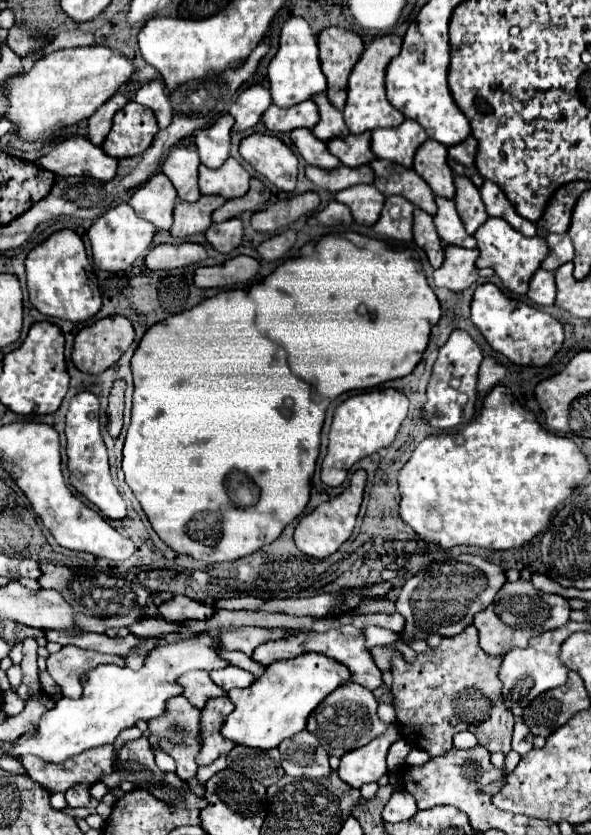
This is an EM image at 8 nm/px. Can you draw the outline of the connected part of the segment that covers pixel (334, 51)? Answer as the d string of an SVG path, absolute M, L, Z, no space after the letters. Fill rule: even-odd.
M324 28L318 36L320 46L320 62L322 70L328 78L326 96L330 102L342 110L346 104L348 76L362 56L364 42L358 34L344 28Z

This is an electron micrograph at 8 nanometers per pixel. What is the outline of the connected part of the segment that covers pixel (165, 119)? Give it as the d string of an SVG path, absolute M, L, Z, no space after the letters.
M150 80L148 84L144 84L136 94L136 102L142 106L148 106L156 114L160 128L166 128L170 124L172 108L170 108L166 90L160 80Z

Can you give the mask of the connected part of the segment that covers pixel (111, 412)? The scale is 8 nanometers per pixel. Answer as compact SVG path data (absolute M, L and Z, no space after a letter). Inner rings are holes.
M116 380L114 388L110 392L110 404L108 404L108 434L112 438L118 438L120 430L122 430L122 410L124 410L124 390L126 390L126 382L124 380Z

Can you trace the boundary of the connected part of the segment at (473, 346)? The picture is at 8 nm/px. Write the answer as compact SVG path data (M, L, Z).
M454 330L448 342L438 350L438 358L432 368L430 384L428 384L428 400L424 404L422 416L434 428L454 428L460 424L468 424L476 414L476 376L478 366L482 362L480 346L470 338L464 330Z

